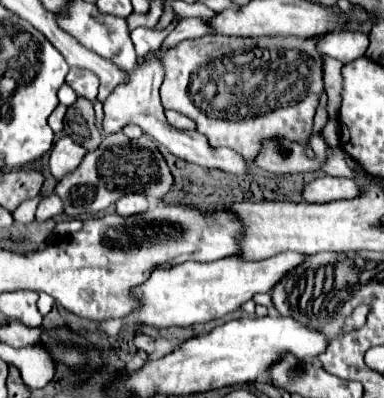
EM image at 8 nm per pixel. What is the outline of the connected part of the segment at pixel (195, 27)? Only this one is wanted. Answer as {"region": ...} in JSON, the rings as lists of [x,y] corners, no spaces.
{"region":[[[187,17],[187,19],[181,19],[179,25],[167,35],[167,39],[163,41],[163,45],[159,47],[159,51],[167,51],[169,47],[175,47],[175,43],[181,43],[185,39],[195,39],[195,37],[203,37],[207,35],[207,27],[203,27],[203,21],[201,19],[193,19],[193,17]]]}

